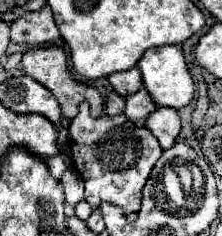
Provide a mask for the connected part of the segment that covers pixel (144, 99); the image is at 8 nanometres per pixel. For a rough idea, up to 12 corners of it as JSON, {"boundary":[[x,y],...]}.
{"boundary":[[142,88],[126,98],[124,116],[144,126],[156,110],[150,94]]}

